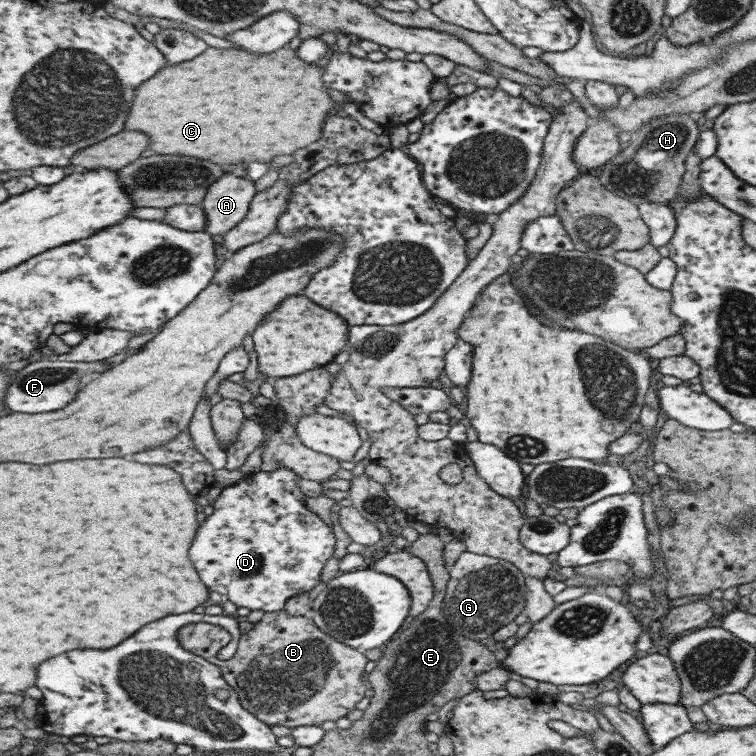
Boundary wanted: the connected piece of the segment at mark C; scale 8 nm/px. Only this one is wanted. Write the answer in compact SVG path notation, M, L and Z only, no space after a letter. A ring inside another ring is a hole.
M209 48L191 62L177 66L166 66L163 72L138 88L131 106L127 130L97 142L81 150L71 158L70 163L86 169L109 169L120 171L125 166L139 160L141 154L149 148L157 154L181 154L207 158L217 164L237 164L237 162L271 162L277 156L293 154L315 140L321 138L321 128L335 108L335 100L329 96L323 82L325 67L307 64L299 58L297 50L283 48L273 54L253 54L245 49L219 50Z

